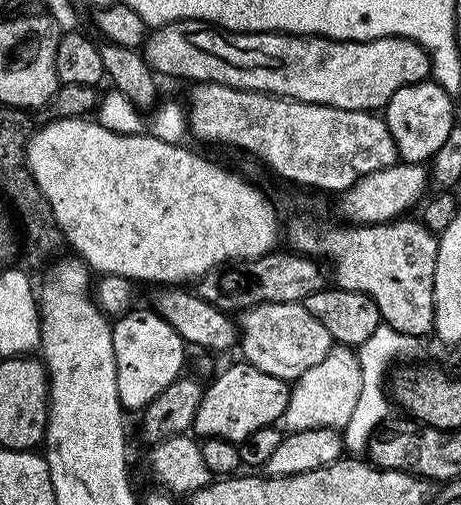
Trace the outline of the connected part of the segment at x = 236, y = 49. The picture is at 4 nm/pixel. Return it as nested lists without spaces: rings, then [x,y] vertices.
[[[167,22],[148,33],[141,47],[143,59],[156,75],[184,78],[187,84],[216,82],[238,90],[274,94],[298,102],[336,106],[342,110],[382,111],[397,88],[428,81],[431,56],[424,46],[408,38],[378,38],[368,42],[338,42],[332,38],[308,38],[302,34],[237,34],[206,22]]]

